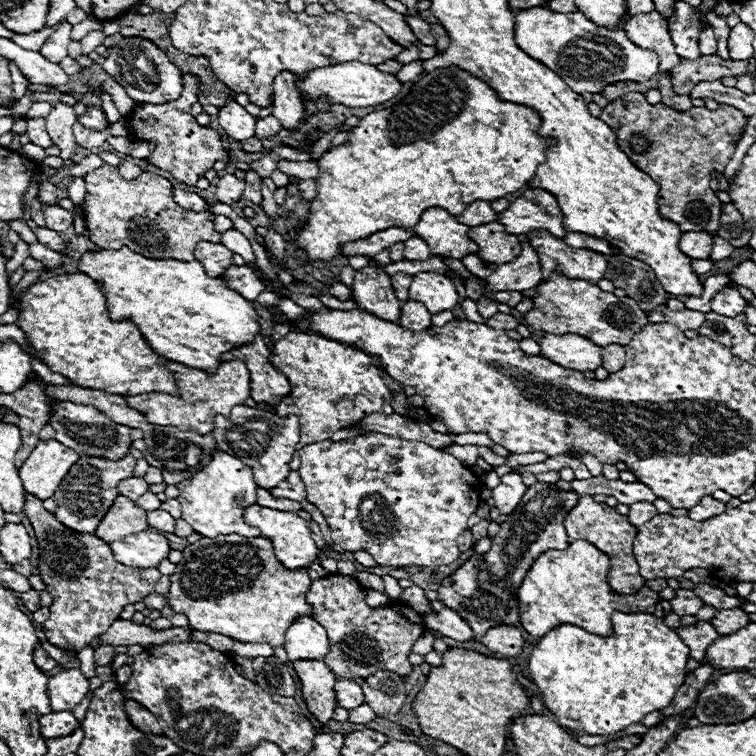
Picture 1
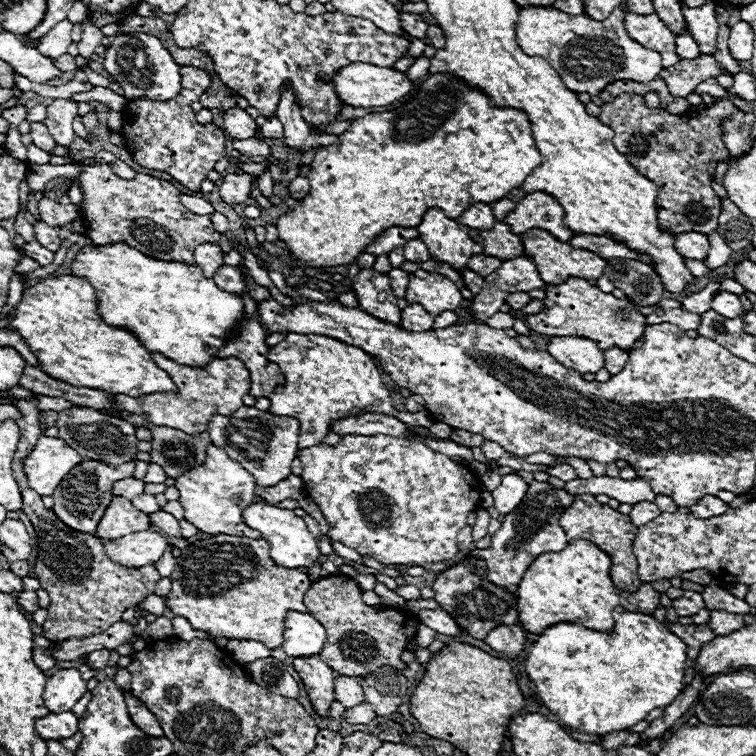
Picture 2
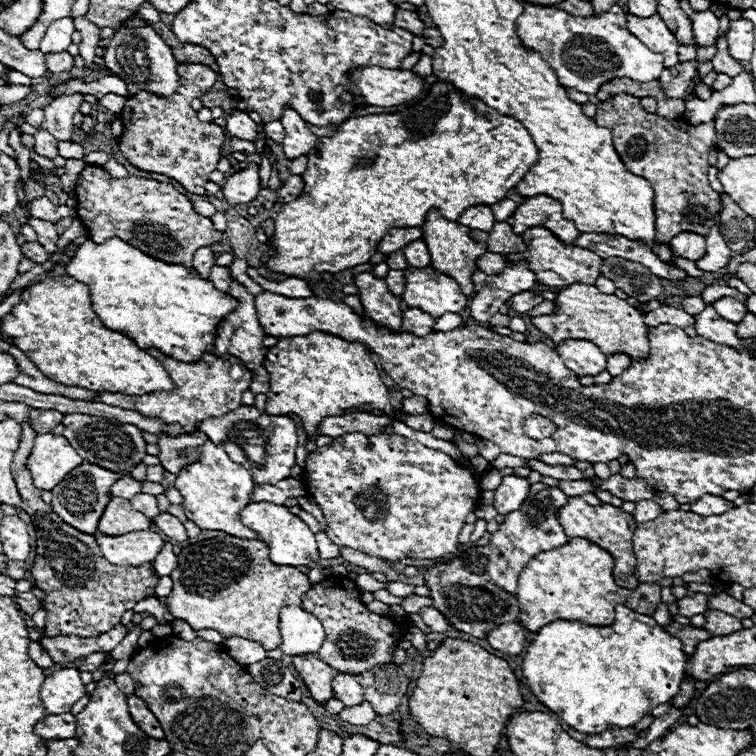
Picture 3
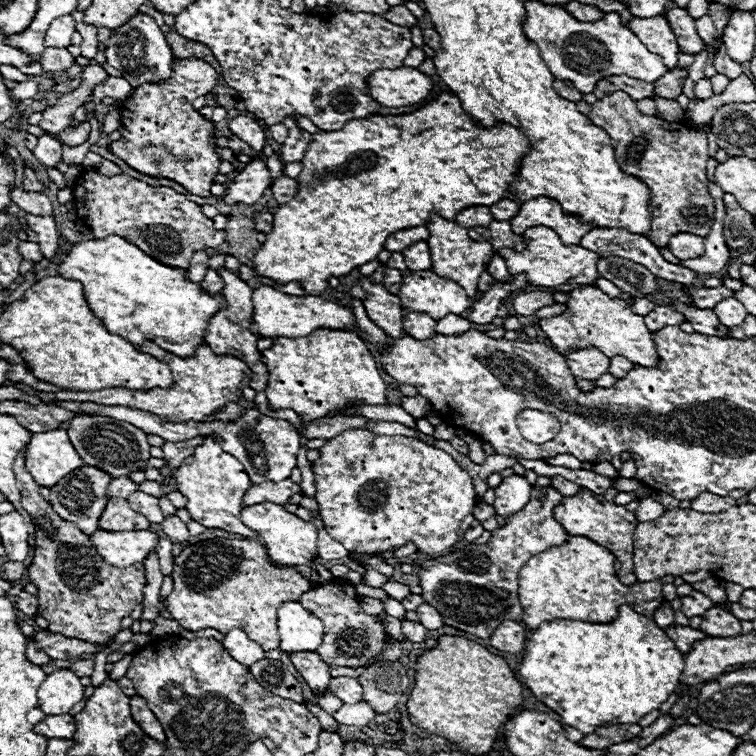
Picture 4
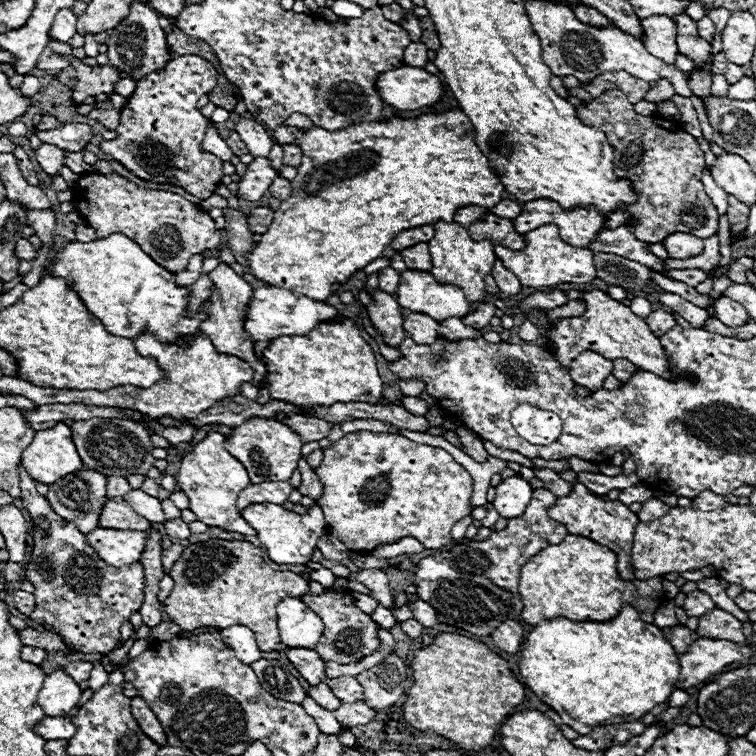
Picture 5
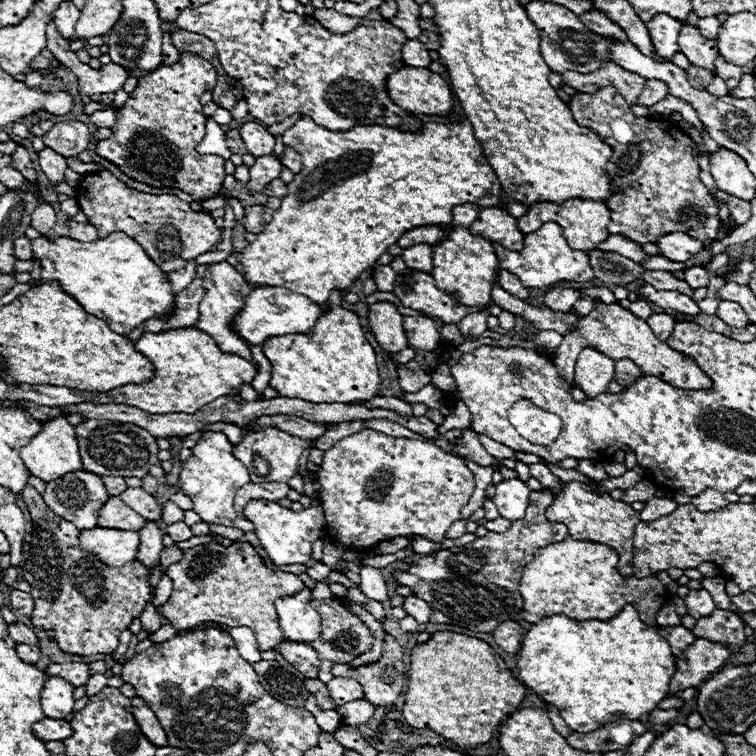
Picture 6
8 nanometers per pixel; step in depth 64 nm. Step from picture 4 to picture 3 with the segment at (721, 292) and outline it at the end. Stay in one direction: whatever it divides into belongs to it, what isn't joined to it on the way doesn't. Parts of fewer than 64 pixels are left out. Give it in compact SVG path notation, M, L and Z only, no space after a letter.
M718 284L708 286L708 288L702 292L702 296L704 296L704 300L706 300L708 304L712 304L712 302L714 302L716 298L720 298L720 296L732 296L732 298L740 300L742 304L746 304L746 296L740 294L736 288L730 288L730 286L718 286Z

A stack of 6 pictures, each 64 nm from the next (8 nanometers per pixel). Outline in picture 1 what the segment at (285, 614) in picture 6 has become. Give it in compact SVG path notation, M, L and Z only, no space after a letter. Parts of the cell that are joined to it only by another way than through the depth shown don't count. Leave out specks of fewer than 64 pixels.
M300 618L286 630L284 650L290 662L322 660L328 654L328 648L326 630L314 618Z

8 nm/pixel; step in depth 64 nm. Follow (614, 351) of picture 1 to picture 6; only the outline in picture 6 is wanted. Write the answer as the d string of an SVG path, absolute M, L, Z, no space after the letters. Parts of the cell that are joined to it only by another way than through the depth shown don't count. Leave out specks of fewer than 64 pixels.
M622 358L622 360L616 360L616 372L614 372L614 378L616 378L616 382L620 384L620 386L630 386L638 376L642 376L642 372L640 372L640 368L632 362L632 360L628 360L628 358Z

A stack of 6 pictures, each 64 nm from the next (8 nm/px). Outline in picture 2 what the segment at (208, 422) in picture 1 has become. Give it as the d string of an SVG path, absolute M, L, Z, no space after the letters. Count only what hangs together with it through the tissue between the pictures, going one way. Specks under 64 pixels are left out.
M152 352L152 358L158 366L164 366L164 370L170 374L170 378L176 382L178 392L154 392L148 396L116 396L116 406L128 412L136 412L144 416L148 422L156 426L170 426L178 428L186 434L202 434L208 430L208 422L214 414L228 416L236 408L242 406L242 398L250 390L250 372L238 358L214 358L206 368L192 368L172 362L170 358L164 358L162 354Z

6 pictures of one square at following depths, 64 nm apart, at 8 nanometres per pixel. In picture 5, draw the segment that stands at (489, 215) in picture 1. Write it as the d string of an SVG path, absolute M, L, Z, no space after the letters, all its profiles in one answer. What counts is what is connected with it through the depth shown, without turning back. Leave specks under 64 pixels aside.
M464 206L464 208L460 208L460 210L456 212L454 222L460 224L460 226L464 226L464 228L470 228L474 222L484 220L486 214L488 214L488 210L482 208L482 206Z

